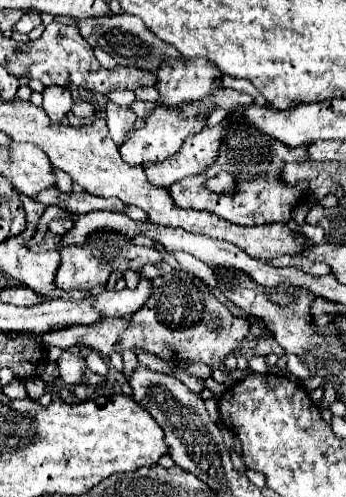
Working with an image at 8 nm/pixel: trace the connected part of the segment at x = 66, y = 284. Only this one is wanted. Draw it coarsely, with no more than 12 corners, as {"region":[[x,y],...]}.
{"region":[[101,229],[85,245],[63,247],[57,287],[107,285],[113,271],[157,265],[155,247]]}

